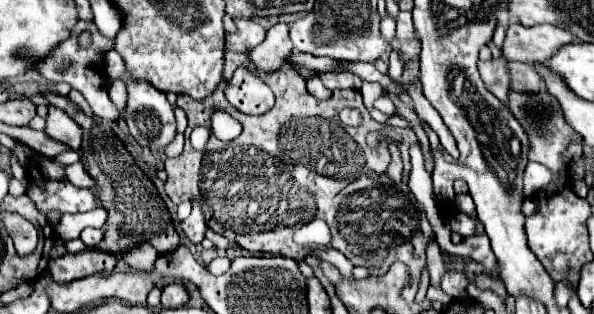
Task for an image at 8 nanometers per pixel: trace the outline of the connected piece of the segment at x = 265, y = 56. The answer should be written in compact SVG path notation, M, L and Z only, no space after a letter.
M278 23L267 30L265 44L259 44L257 48L253 48L253 52L249 54L249 62L255 64L257 72L269 74L285 64L291 50L293 50L293 44L289 40L289 26Z

